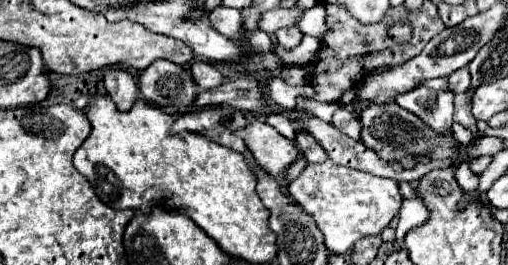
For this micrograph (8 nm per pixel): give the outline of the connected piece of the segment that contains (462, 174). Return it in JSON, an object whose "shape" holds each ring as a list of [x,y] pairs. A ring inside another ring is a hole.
{"shape":[[[472,158],[464,160],[464,162],[456,168],[456,180],[458,180],[460,188],[466,190],[466,192],[474,192],[474,188],[478,188],[478,180],[480,180],[478,174],[472,174],[472,172],[470,172],[470,162],[472,162]]]}

